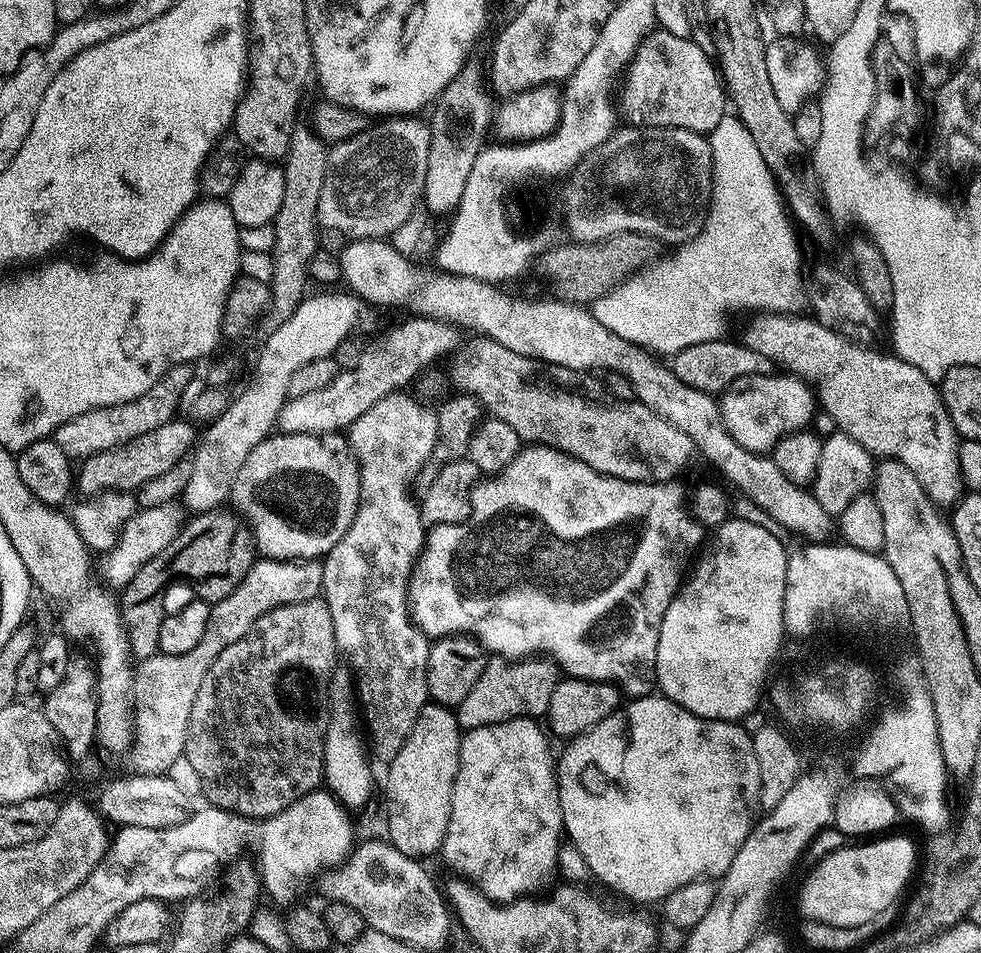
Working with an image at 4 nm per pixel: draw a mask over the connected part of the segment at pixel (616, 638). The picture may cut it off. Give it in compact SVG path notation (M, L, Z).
M521 447L520 453L503 472L495 478L481 479L472 489L472 512L462 523L439 524L425 535L424 550L416 561L416 569L412 571L412 581L408 583L408 608L412 612L412 620L429 638L467 634L476 637L476 641L485 650L497 656L531 658L543 654L555 660L569 677L578 680L606 680L609 684L615 684L621 693L632 698L649 695L657 687L656 659L662 618L680 590L680 571L687 566L688 559L690 564L706 536L705 529L685 508L685 501L680 501L678 485L676 482L638 484L629 480L618 480L613 476L603 476L584 462L578 462L572 456L553 448Z

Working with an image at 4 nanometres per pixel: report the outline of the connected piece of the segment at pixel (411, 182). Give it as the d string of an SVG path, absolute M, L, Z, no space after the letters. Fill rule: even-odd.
M412 114L386 118L362 134L329 147L326 182L322 182L316 215L321 229L341 232L352 240L383 240L417 215L426 186L432 129L416 119L420 118Z

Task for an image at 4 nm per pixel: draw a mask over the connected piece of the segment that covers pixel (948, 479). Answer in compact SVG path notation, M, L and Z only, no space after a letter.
M761 311L753 315L756 317L745 326L742 342L750 346L750 350L758 350L758 354L770 358L773 365L780 367L781 364L785 373L814 382L819 407L836 423L835 427L854 438L854 442L861 444L873 457L891 458L908 466L935 505L955 505L962 496L958 462L960 446L958 433L952 425L937 385L927 380L923 370L915 368L899 356L883 356L882 353L875 352L875 347L857 344L855 340L840 336L811 315L800 315Z

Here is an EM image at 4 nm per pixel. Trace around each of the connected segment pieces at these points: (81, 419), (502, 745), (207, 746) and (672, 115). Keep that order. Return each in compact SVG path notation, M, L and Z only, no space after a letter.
M176 364L165 376L158 378L146 394L134 398L130 402L122 402L105 408L95 408L86 414L71 416L62 426L58 426L54 439L62 446L62 454L66 454L73 462L83 462L88 457L102 450L114 450L114 446L122 446L130 442L130 438L138 438L149 430L158 430L158 426L166 426L179 412L180 400L185 399L186 386L194 378L192 364Z
M523 716L517 720L507 720L498 722L490 726L478 726L467 729L460 737L460 761L458 762L458 774L454 778L454 794L450 798L450 826L446 826L446 838L442 849L442 857L453 868L457 877L463 878L469 884L480 889L483 896L489 896L497 904L506 904L513 900L527 897L540 884L543 876L553 874L557 867L556 859L562 843L562 833L564 832L564 819L560 813L560 795L556 789L556 770L554 767L554 752L548 749L549 737L545 729L540 728L535 719Z
M320 596L310 598L306 602L278 606L262 614L262 618L258 618L258 622L254 622L254 626L250 626L250 630L246 630L242 638L238 638L238 642L230 642L230 646L226 646L226 650L222 650L222 654L214 658L214 666L206 670L206 678L202 678L202 686L198 686L198 695L194 697L194 706L190 710L190 722L186 726L186 746L183 755L190 760L195 773L203 781L203 795L208 796L209 805L225 808L227 812L236 812L240 816L263 818L286 810L286 806L290 806L298 798L317 791L321 787L324 779L324 739L330 719L328 683L332 680L336 660L338 664L334 622L330 618L330 606L326 606L326 602Z
M654 30L636 52L635 59L623 83L622 112L628 115L627 123L633 128L681 128L701 134L711 134L714 126L726 115L726 88L713 57L704 52L691 38L674 38L674 34Z

